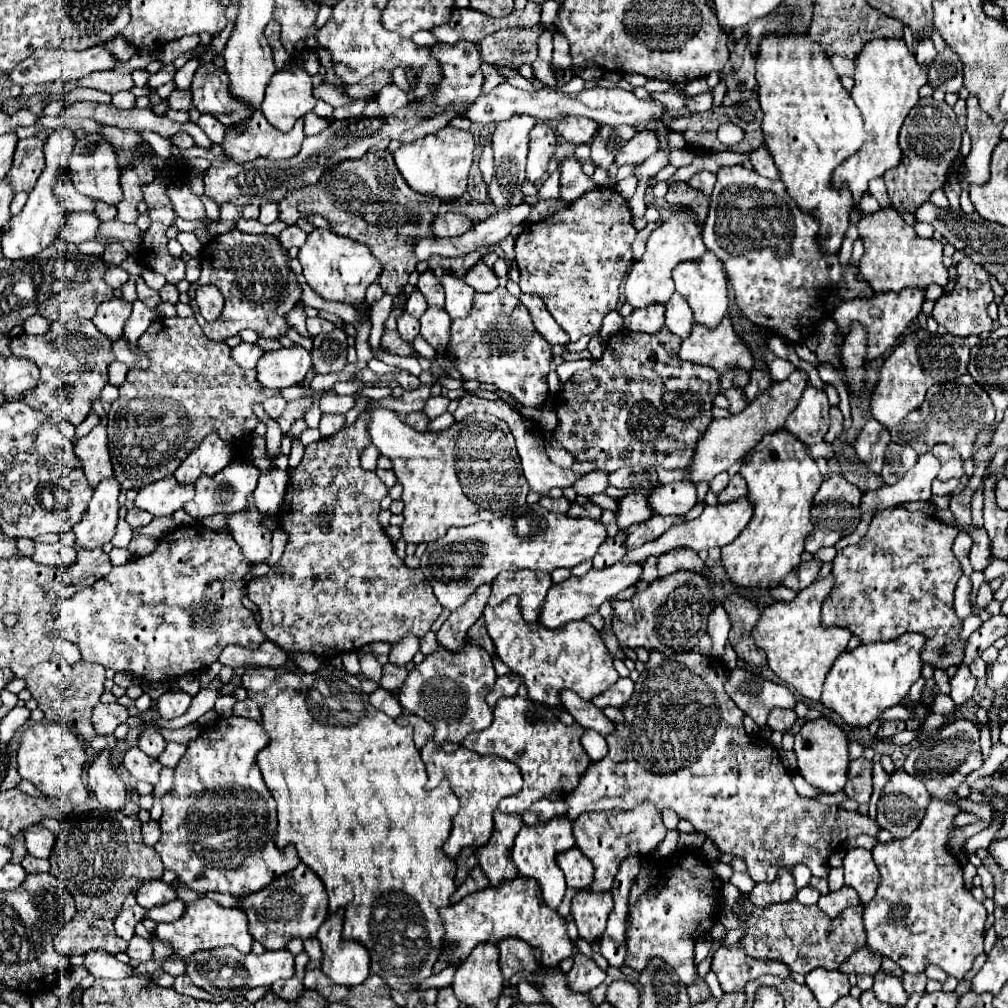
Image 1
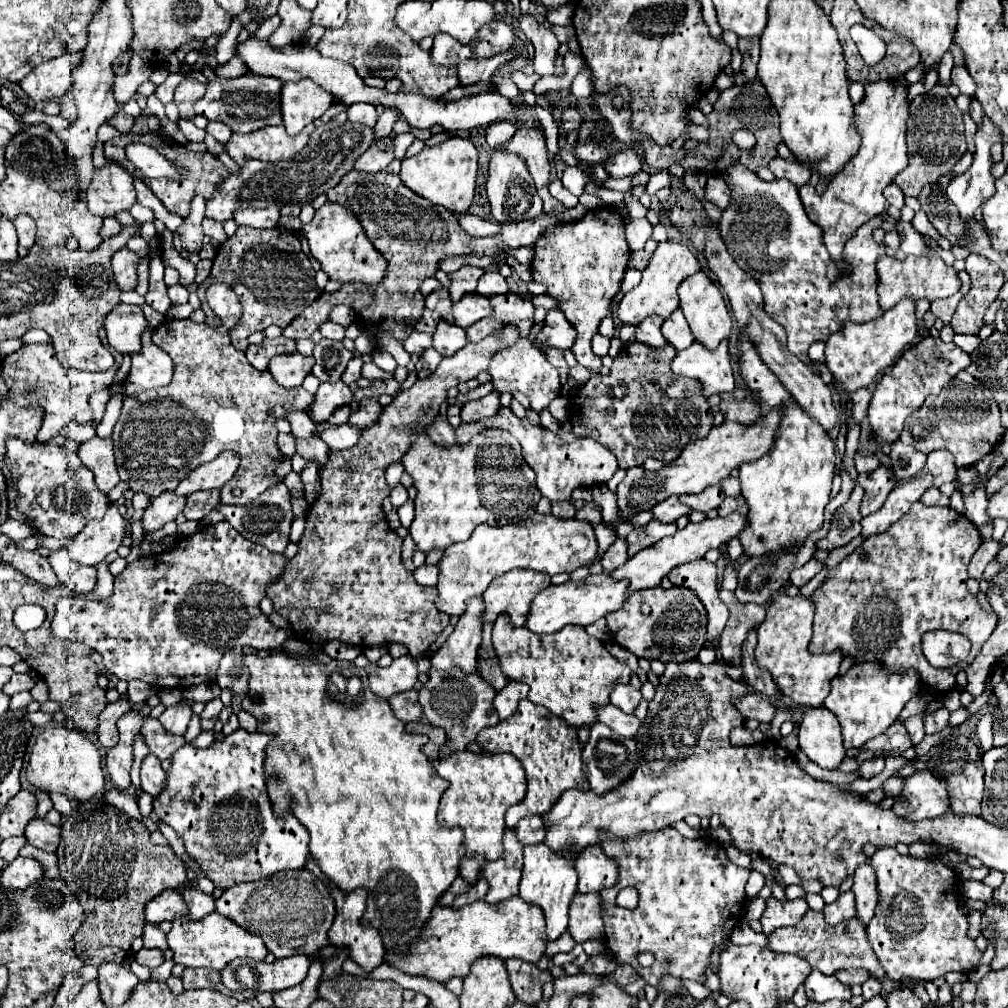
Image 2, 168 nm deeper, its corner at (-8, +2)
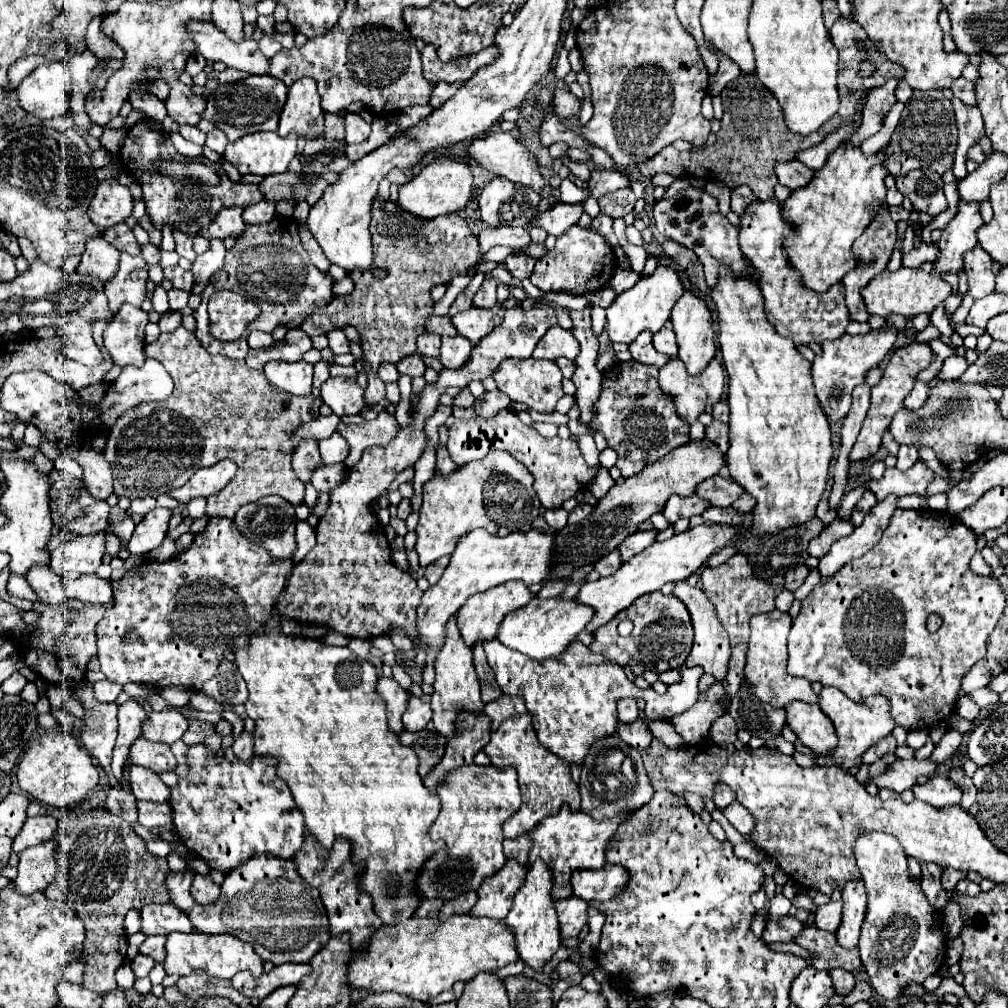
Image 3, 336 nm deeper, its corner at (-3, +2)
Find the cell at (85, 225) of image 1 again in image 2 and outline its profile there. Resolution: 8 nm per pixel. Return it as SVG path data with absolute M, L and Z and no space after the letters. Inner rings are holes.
M106 217L106 219L104 219L104 225L102 225L102 229L100 229L102 239L108 239L108 237L112 237L112 235L118 235L120 229L122 229L122 225L118 223L116 217Z

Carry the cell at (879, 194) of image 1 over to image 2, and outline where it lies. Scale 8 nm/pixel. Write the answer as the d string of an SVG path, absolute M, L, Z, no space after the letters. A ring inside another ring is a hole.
M892 183L884 189L884 197L888 199L888 203L894 207L894 209L902 209L904 207L904 193Z

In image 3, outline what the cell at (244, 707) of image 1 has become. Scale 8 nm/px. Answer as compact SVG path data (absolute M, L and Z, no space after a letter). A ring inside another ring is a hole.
M245 717L245 729L233 743L233 753L239 761L251 761L253 757L253 727L255 723L249 717Z

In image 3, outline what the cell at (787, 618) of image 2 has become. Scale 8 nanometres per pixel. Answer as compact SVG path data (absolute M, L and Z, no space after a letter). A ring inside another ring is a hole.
M777 609L753 615L751 617L751 637L749 637L749 649L747 649L747 663L743 669L743 681L749 685L749 689L765 703L771 703L773 707L783 707L791 703L793 699L801 699L807 703L817 703L817 693L811 689L811 683L801 677L791 677L787 673L787 635L793 625L789 613L781 613Z

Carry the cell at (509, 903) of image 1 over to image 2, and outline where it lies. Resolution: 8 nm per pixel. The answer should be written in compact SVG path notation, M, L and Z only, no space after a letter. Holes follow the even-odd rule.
M510 897L502 905L486 905L486 901L474 901L462 909L440 907L432 909L432 919L422 929L420 937L410 943L406 953L388 951L386 963L410 973L426 975L428 979L446 983L452 977L466 977L474 959L482 955L494 955L500 959L520 957L530 963L538 963L546 953L546 919L536 905L526 905L522 897Z

